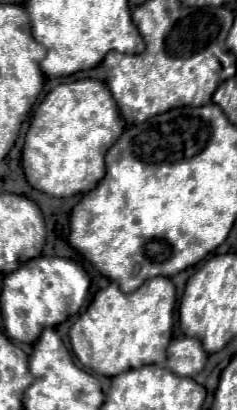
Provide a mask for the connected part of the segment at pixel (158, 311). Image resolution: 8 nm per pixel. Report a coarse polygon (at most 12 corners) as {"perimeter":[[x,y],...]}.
{"perimeter":[[175,286],[99,290],[69,330],[89,372],[165,362]]}

